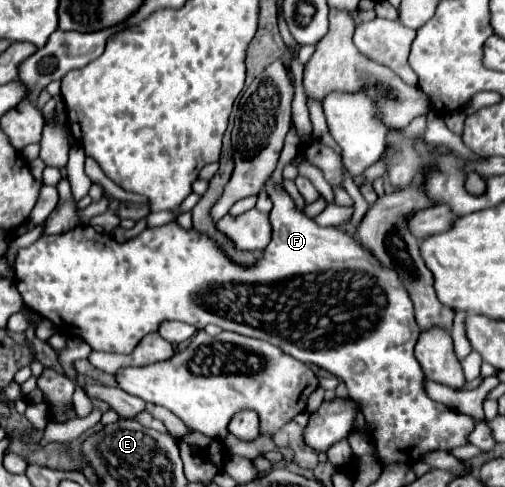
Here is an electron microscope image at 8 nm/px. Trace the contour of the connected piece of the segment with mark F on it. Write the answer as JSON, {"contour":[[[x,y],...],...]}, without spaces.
{"contour":[[[272,182],[266,184],[266,190],[268,190],[268,194],[270,194],[270,198],[274,202],[274,208],[270,212],[270,222],[272,222],[274,234],[272,234],[270,246],[262,254],[262,260],[258,260],[256,266],[252,266],[252,268],[242,268],[242,266],[234,264],[232,260],[228,260],[224,256],[224,252],[220,250],[220,246],[214,240],[210,240],[204,234],[198,234],[196,230],[182,230],[176,222],[170,222],[170,224],[154,228],[154,230],[144,230],[136,238],[132,238],[128,242],[122,242],[122,244],[116,242],[108,234],[98,234],[92,226],[80,224],[74,230],[68,230],[68,232],[58,234],[58,236],[40,236],[32,246],[22,248],[18,252],[18,258],[16,258],[16,288],[22,294],[24,304],[30,310],[34,310],[40,316],[48,318],[56,326],[56,330],[60,334],[64,334],[64,336],[66,334],[74,334],[74,336],[80,336],[80,338],[84,336],[84,340],[90,344],[92,350],[130,354],[130,350],[134,350],[134,346],[146,334],[156,332],[158,326],[160,326],[160,322],[164,322],[164,320],[188,322],[188,324],[196,326],[198,330],[204,328],[206,324],[216,324],[222,330],[230,330],[230,332],[238,332],[242,336],[250,336],[250,338],[260,338],[260,340],[272,342],[278,348],[282,348],[286,354],[298,358],[300,362],[304,362],[304,364],[316,364],[316,366],[328,370],[330,374],[338,376],[346,384],[346,388],[350,392],[350,398],[358,400],[358,404],[362,406],[362,414],[364,414],[366,422],[376,428],[374,434],[372,434],[372,438],[374,438],[374,444],[376,444],[376,456],[378,456],[378,460],[384,466],[388,466],[392,462],[414,464],[426,452],[432,452],[432,450],[446,450],[446,452],[450,452],[456,446],[464,446],[466,444],[466,434],[470,434],[470,430],[474,428],[474,420],[472,420],[472,416],[460,414],[460,412],[456,412],[456,410],[452,410],[452,408],[448,408],[444,404],[438,404],[438,402],[434,402],[434,400],[428,398],[428,394],[424,390],[424,382],[426,382],[424,372],[422,372],[418,360],[414,358],[414,346],[418,342],[420,328],[418,328],[418,324],[414,320],[414,306],[412,306],[410,294],[402,286],[402,280],[400,280],[398,272],[392,270],[392,268],[382,266],[374,258],[374,254],[370,250],[366,250],[360,244],[360,240],[356,240],[354,236],[350,236],[344,228],[338,228],[338,226],[322,228],[312,218],[308,218],[304,212],[298,212],[296,206],[294,206],[294,200],[288,196],[286,190],[274,186]]]}

